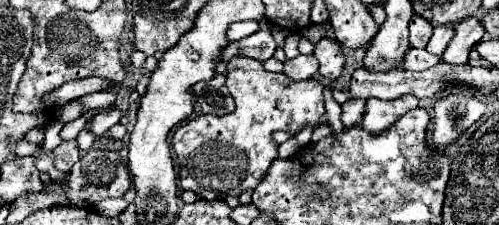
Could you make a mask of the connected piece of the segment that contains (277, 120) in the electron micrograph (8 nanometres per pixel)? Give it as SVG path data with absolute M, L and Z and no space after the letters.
M235 56L227 62L227 84L235 98L235 112L227 116L201 114L183 122L173 134L173 150L179 162L179 184L207 200L239 196L255 188L277 158L277 142L271 134L283 130L297 134L305 126L319 126L325 116L325 86L311 78L293 82L285 74L267 72L259 60Z

